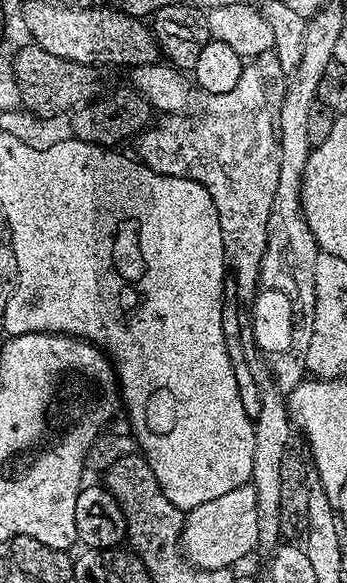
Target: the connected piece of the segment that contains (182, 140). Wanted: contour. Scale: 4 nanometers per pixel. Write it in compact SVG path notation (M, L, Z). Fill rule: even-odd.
M255 63L245 64L244 70L242 71L242 79L238 79L238 84L234 86L231 91L215 94L213 101L216 102L213 103L212 109L206 110L205 113L198 114L193 121L187 121L187 116L184 115L168 115L163 119L160 119L164 121L158 122L159 120L157 120L155 124L139 134L137 141L140 142L136 145L137 151L135 150L139 160L143 161L144 164L149 165L154 171L158 171L162 175L170 175L171 177L181 177L182 179L197 181L198 183L202 183L202 187L206 187L206 191L210 191L210 199L214 199L214 207L218 211L218 219L220 220L220 226L222 227L222 239L224 240L222 252L226 258L226 265L230 270L231 280L232 277L236 280L236 282L234 282L234 288L237 294L244 299L251 298L253 294L257 292L258 286L262 281L260 278L260 268L262 267L263 252L266 251L267 219L270 216L270 207L273 202L274 191L277 190L278 186L280 138L278 136L277 122L274 120L273 110L268 110L268 100L270 100L270 94L268 88L263 85L258 67Z

